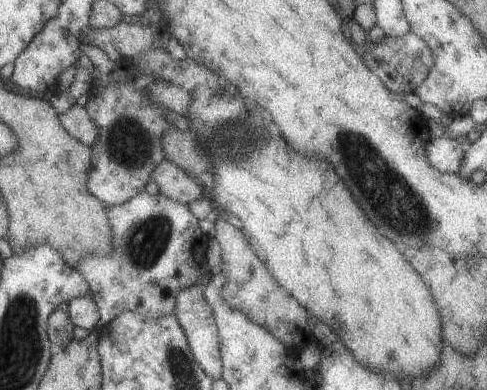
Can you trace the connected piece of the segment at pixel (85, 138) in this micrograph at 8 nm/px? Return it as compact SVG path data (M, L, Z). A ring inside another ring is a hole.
M74 103L68 110L57 114L62 128L82 144L91 147L98 138L98 128L90 120L85 107Z

